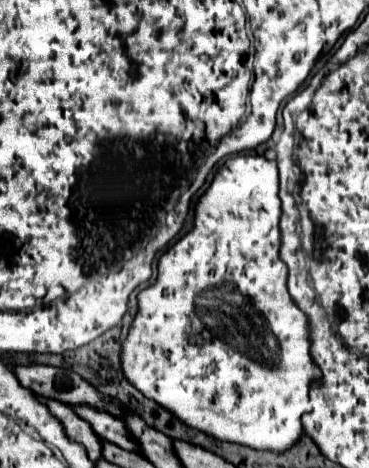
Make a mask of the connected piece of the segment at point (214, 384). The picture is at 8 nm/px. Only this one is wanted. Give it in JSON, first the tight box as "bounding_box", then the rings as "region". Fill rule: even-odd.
{"bounding_box":[122,156,318,450],"region":[[[232,156],[226,160],[222,170],[214,176],[208,192],[198,200],[194,228],[182,236],[174,246],[168,248],[160,256],[158,262],[158,278],[156,284],[142,290],[138,294],[138,314],[132,322],[128,338],[122,344],[122,368],[124,376],[146,396],[156,400],[160,406],[168,408],[176,418],[186,422],[190,428],[202,430],[214,438],[244,444],[258,450],[288,450],[300,436],[302,424],[300,416],[308,412],[308,388],[310,382],[318,378],[318,370],[310,358],[310,342],[308,342],[308,320],[302,310],[292,302],[286,290],[286,264],[278,258],[280,248],[280,198],[278,198],[278,170],[276,162],[266,160],[264,156]]]}

